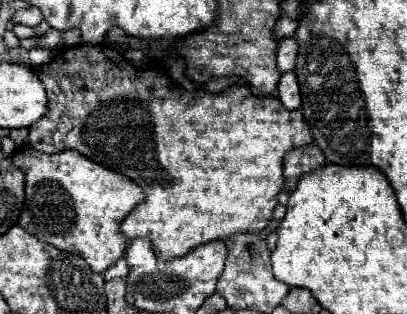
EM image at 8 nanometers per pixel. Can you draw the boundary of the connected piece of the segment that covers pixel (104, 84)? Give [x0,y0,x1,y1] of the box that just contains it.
[29,45,313,261]

